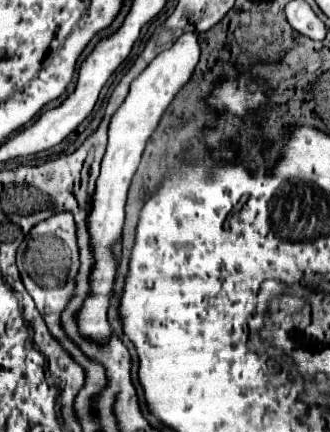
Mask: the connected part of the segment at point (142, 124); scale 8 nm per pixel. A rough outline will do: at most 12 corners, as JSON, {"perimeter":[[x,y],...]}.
{"perimeter":[[183,33],[131,83],[111,119],[87,215],[89,295],[77,327],[111,339],[109,293],[125,199],[147,139],[193,77],[201,47]]}

